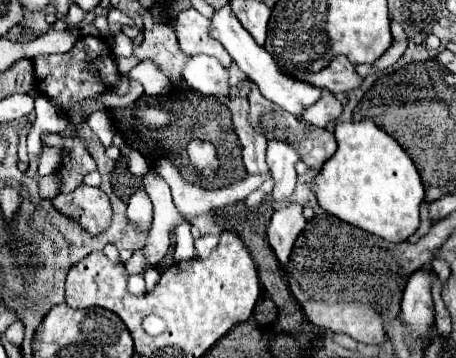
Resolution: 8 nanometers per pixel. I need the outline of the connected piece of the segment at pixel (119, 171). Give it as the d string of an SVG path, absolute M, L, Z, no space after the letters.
M120 158L112 172L112 188L122 202L128 202L128 198L138 190L138 186L132 186L132 178L134 176L128 172L128 160Z

